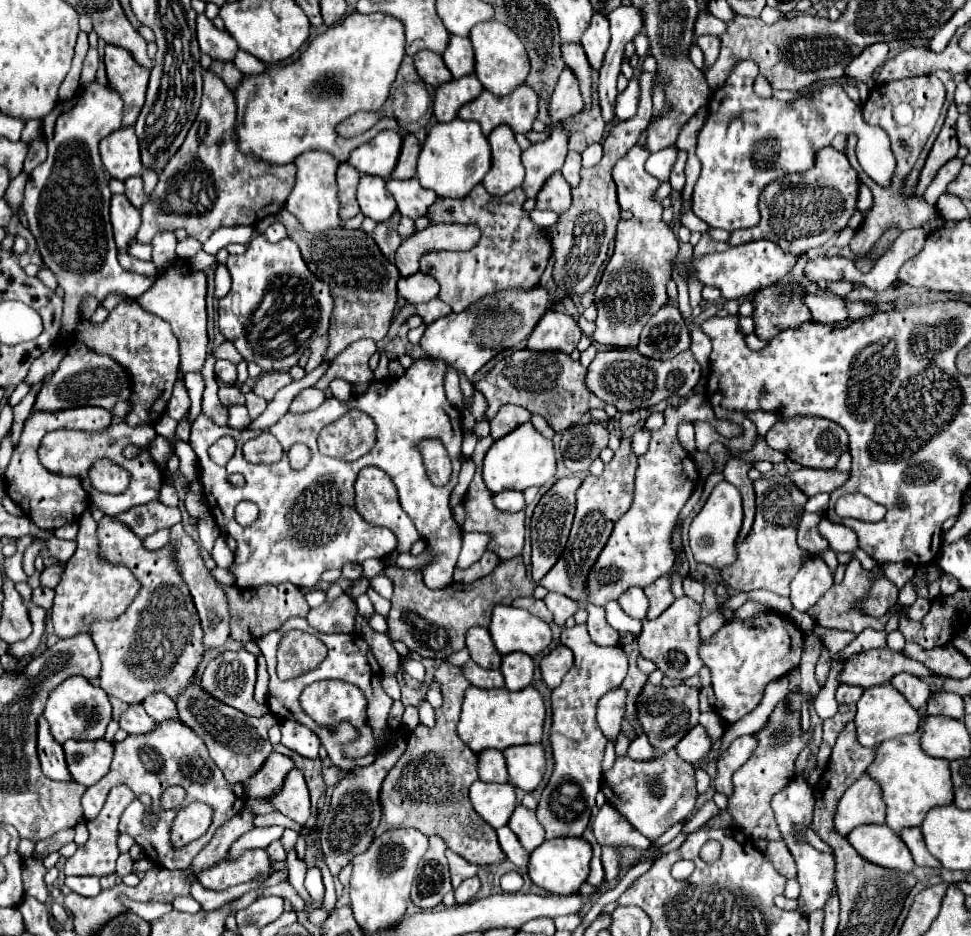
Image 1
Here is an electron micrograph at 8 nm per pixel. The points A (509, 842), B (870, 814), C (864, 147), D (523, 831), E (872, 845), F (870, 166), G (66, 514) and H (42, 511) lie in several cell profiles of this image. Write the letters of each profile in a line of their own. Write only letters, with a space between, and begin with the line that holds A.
A
B
C F
D
E
G H

